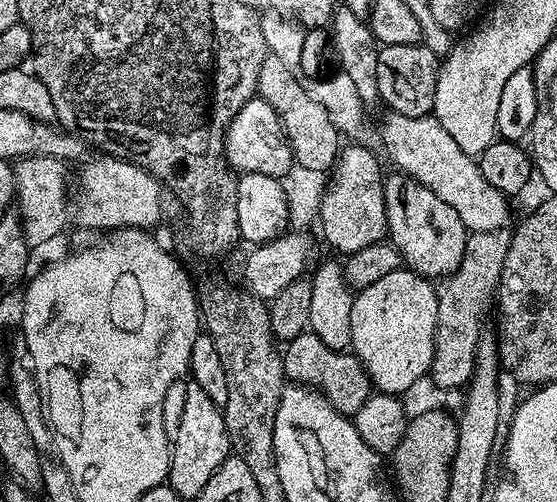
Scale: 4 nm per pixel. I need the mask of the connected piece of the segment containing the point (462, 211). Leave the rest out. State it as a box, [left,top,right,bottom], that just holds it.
[379,111,511,232]

